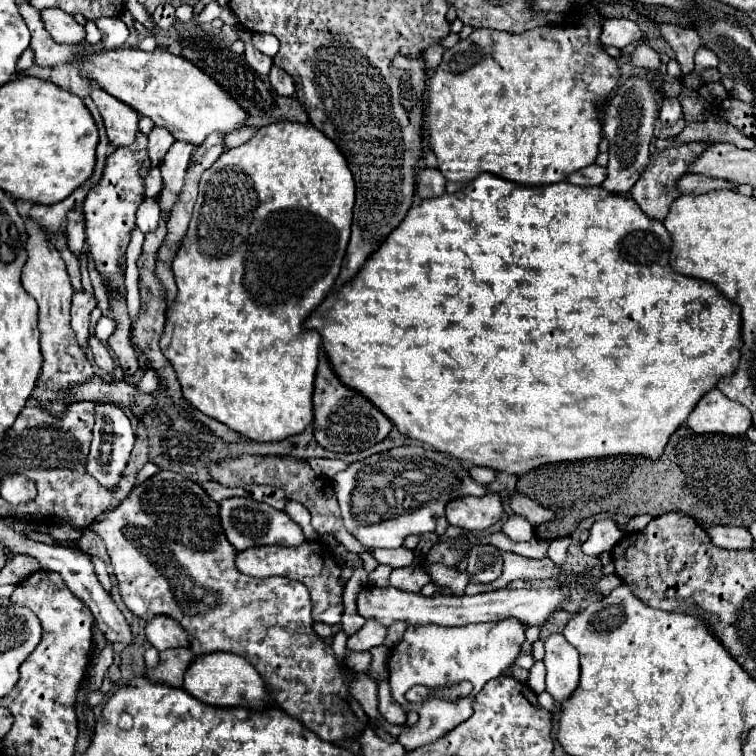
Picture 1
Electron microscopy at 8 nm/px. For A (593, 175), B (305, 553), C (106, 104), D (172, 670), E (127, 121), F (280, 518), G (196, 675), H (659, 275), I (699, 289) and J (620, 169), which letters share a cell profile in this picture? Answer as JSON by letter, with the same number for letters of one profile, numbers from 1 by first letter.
{"A":1,"B":2,"C":3,"D":4,"E":3,"F":5,"G":6,"H":7,"I":7,"J":8}

